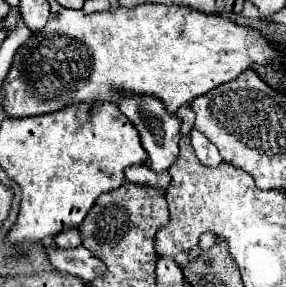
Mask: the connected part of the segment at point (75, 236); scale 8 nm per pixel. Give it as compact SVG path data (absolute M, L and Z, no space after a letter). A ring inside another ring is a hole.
M67 229L63 233L59 233L55 237L55 245L59 249L73 249L73 247L79 247L81 245L81 237L79 237L79 231L77 229Z

